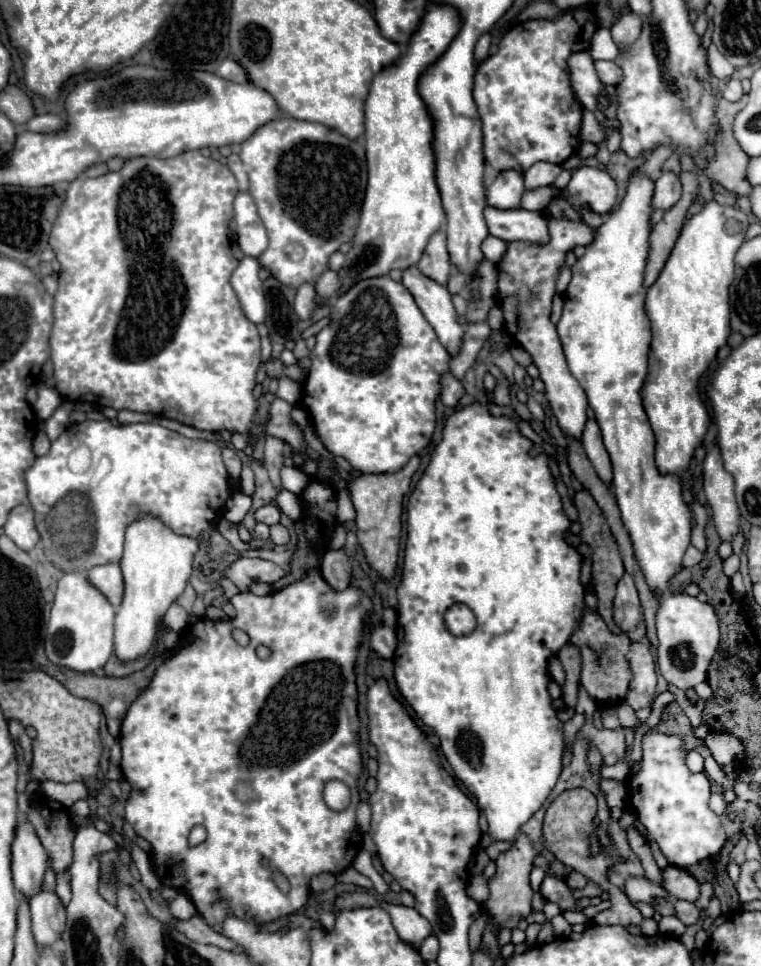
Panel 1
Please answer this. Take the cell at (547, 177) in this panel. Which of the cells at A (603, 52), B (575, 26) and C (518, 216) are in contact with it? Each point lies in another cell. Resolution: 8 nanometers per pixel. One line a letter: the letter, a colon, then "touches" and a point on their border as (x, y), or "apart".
A: apart
B: touches (541, 161)
C: apart

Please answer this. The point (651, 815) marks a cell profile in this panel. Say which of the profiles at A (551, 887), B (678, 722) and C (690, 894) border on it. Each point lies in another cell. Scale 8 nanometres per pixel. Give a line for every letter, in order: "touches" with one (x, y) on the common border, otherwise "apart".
A: apart
B: touches (670, 735)
C: touches (678, 865)

